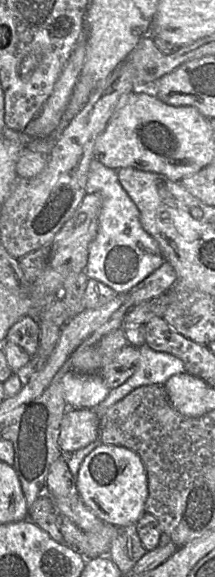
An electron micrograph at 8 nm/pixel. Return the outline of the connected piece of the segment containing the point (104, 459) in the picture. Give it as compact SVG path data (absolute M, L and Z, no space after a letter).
M101 444L83 460L76 476L78 494L84 504L104 523L117 527L136 525L148 498L148 479L144 464L132 450Z

